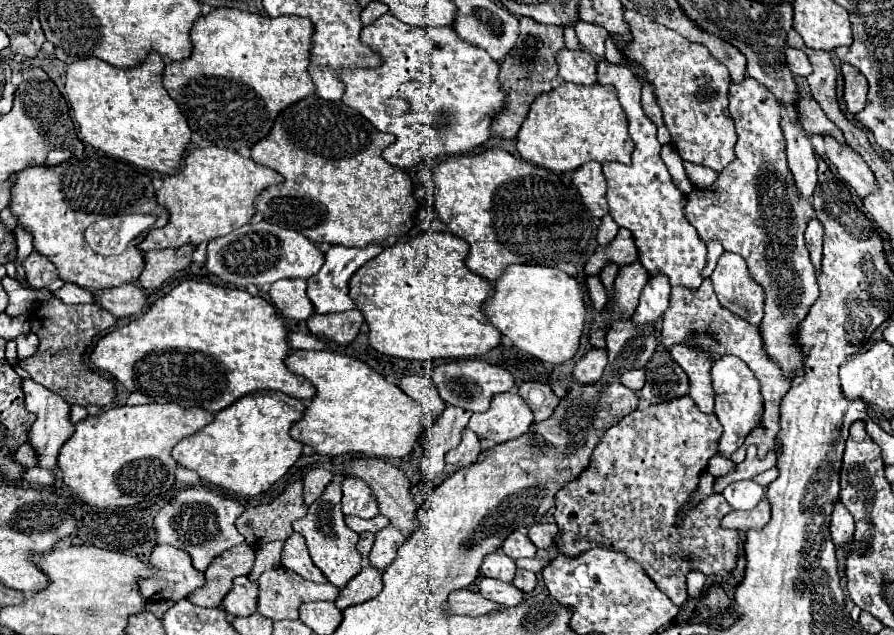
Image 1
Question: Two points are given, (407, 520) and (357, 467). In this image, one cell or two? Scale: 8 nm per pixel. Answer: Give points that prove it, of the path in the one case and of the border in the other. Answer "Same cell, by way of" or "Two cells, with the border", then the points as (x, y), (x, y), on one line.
Same cell, by way of (382, 496)

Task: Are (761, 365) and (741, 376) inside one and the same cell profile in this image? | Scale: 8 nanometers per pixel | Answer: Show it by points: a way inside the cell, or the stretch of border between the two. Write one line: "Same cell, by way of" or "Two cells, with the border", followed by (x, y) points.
Two cells, with the border (714, 361), (728, 355), (741, 358), (759, 381), (761, 396), (763, 397), (764, 412), (759, 425), (749, 432), (743, 445), (732, 455)

